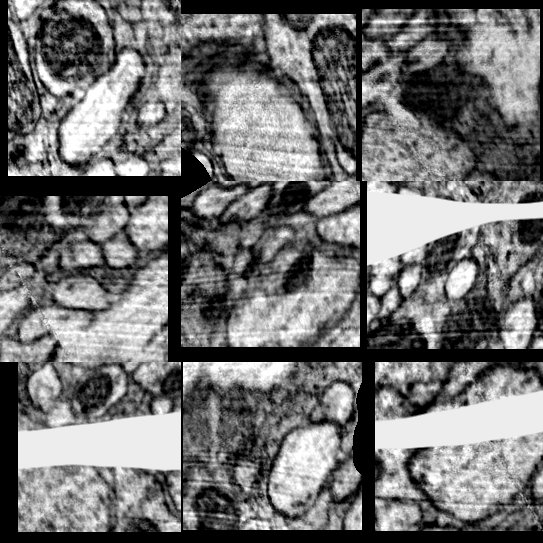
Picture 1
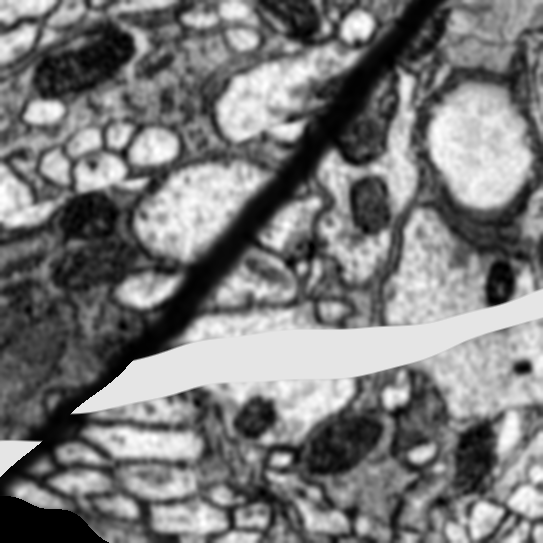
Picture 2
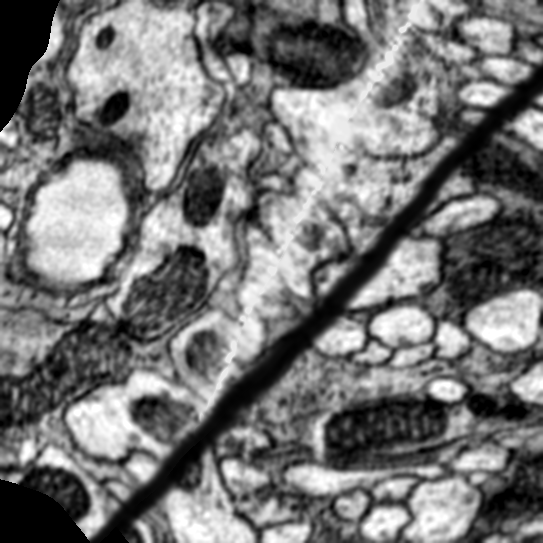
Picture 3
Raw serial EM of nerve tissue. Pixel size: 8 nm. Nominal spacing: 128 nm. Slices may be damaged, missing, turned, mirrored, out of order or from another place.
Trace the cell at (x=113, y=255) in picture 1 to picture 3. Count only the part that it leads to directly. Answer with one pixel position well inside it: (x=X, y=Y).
(x=383, y=522)

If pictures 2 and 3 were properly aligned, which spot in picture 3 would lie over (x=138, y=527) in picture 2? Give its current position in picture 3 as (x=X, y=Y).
(x=497, y=23)

